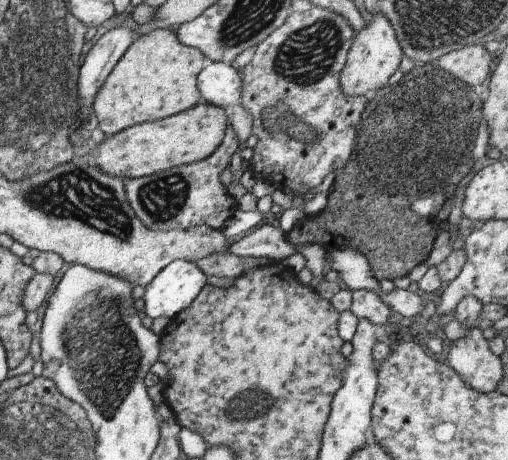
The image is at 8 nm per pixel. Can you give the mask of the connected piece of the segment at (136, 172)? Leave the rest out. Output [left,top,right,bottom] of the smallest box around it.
[93,101,230,178]

